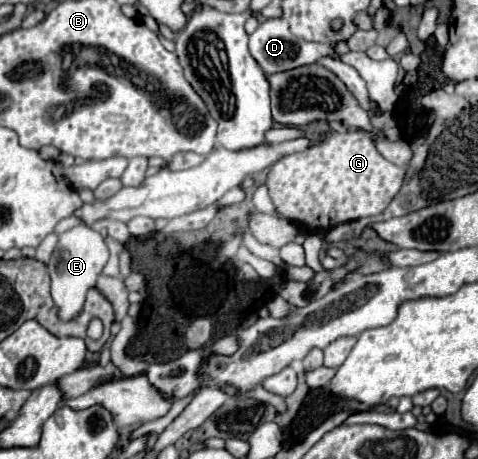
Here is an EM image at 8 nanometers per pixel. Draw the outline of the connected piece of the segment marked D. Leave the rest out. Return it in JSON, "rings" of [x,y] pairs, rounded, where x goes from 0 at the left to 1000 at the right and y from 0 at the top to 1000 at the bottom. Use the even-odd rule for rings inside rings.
{"rings":[[[554,41],[533,63],[533,72],[521,76],[521,111],[559,163],[584,159],[584,155],[605,155],[605,150],[617,150],[630,142],[651,142],[651,137],[663,137],[676,120],[692,120],[692,107],[680,94],[642,94],[642,89],[617,81],[605,68],[605,54],[596,41]]]}

